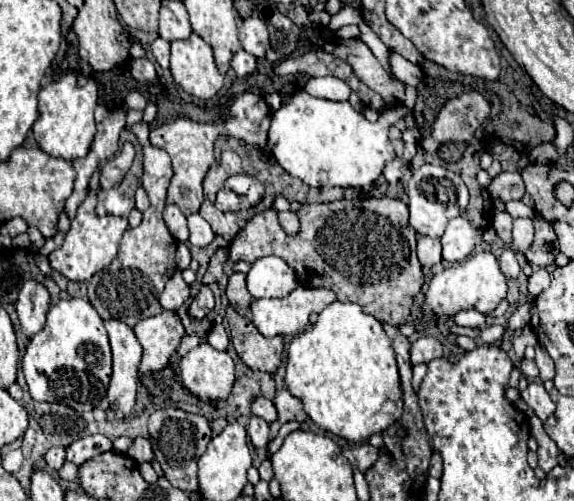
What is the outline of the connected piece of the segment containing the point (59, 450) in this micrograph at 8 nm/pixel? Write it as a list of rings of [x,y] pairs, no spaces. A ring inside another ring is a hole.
[[[55,446],[55,448],[51,448],[51,450],[45,454],[47,466],[59,470],[59,468],[63,466],[63,462],[65,462],[65,450],[67,450],[67,448],[63,448],[63,446]]]

